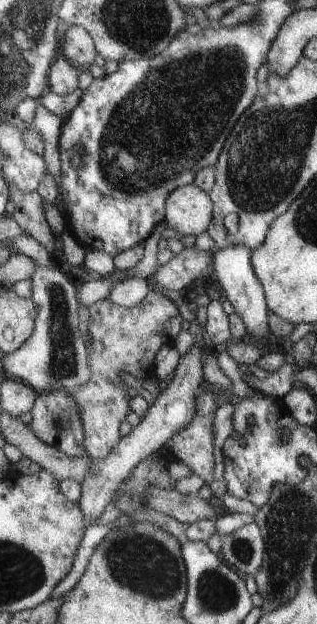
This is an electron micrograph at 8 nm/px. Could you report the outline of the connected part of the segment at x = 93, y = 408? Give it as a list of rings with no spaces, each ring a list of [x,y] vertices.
[[[149,290],[132,308],[118,306],[105,298],[92,303],[88,310],[92,376],[68,394],[80,409],[87,454],[91,458],[105,459],[120,443],[119,425],[131,408],[129,397],[125,395],[127,386],[121,383],[119,375],[125,369],[125,373],[142,381],[150,377],[149,371],[155,369],[151,363],[155,361],[159,347],[175,341],[175,335],[181,331],[181,315],[175,311],[175,303],[171,299],[155,290]]]

